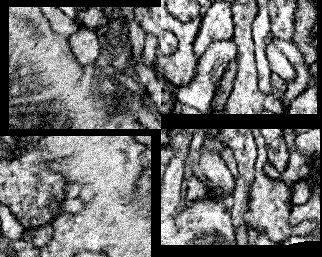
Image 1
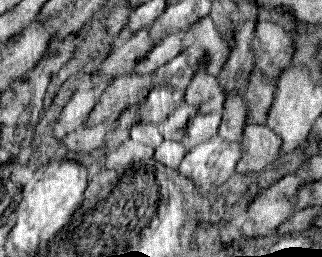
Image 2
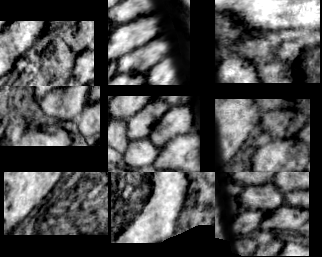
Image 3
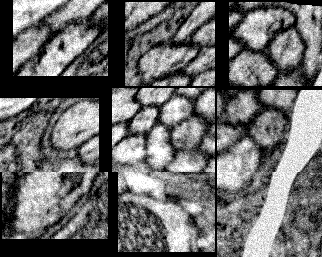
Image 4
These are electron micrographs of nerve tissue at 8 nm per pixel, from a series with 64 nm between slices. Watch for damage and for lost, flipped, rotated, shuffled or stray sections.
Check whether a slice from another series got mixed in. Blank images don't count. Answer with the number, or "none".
1

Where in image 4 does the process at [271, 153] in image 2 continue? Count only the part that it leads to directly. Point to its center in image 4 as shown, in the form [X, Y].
[267, 131]

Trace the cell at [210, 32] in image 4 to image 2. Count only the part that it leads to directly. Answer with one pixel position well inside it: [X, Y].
[179, 17]

